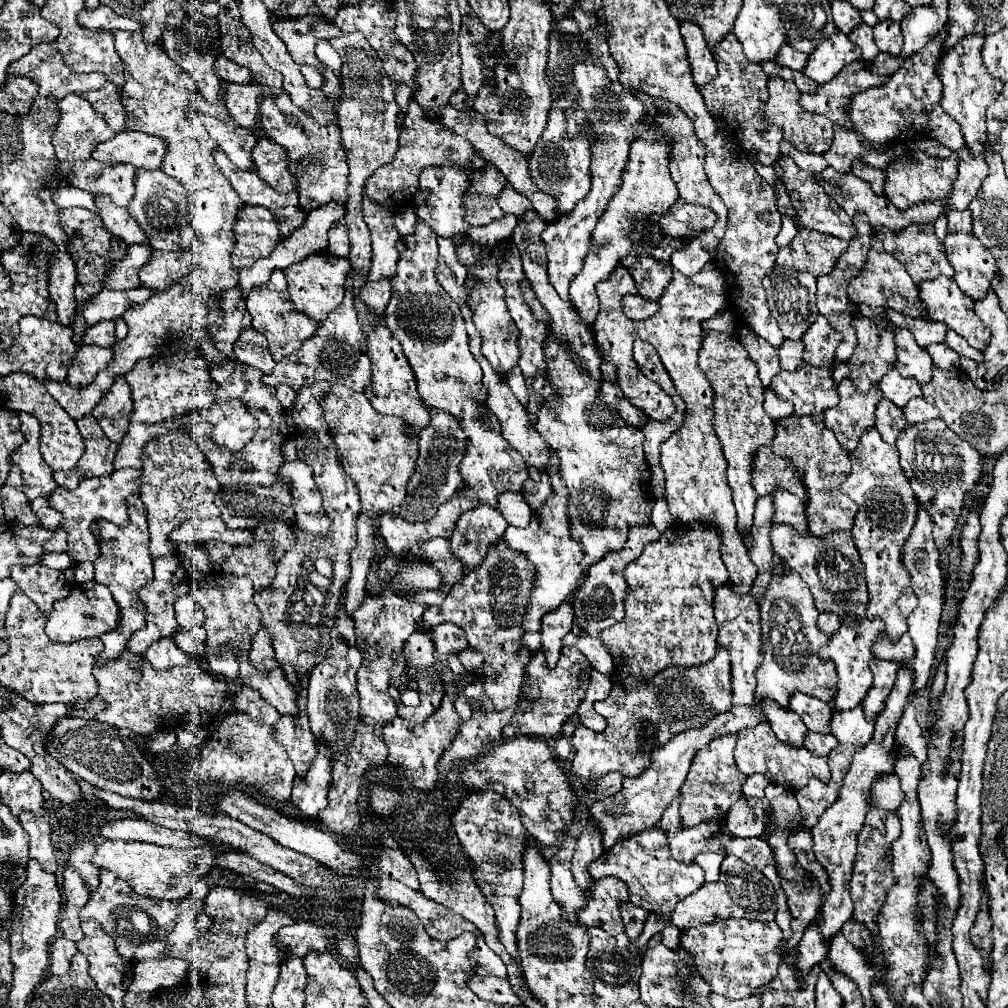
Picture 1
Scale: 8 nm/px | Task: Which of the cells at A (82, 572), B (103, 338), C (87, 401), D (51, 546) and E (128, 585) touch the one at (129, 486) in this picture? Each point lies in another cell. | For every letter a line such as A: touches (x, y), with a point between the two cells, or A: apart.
A: touches (83, 561)
B: apart
C: apart
D: touches (67, 537)
E: touches (114, 523)

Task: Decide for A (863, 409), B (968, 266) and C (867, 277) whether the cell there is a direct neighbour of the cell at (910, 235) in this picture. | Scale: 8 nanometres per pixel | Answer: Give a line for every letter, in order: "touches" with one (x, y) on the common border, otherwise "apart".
A: apart
B: touches (947, 260)
C: touches (896, 260)

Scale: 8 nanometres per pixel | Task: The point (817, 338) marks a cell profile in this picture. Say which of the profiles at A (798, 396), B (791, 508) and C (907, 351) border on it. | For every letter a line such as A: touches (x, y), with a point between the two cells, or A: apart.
A: touches (817, 366)
B: apart
C: apart

